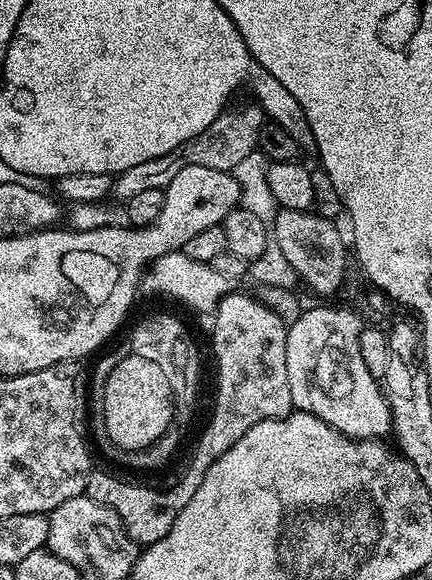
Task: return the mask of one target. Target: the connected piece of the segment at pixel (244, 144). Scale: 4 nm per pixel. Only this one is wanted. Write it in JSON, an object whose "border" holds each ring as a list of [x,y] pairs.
{"border":[[[229,107],[221,112],[218,118],[214,118],[212,125],[202,134],[198,134],[193,140],[187,140],[181,148],[167,152],[164,156],[154,158],[142,166],[134,166],[129,172],[119,173],[114,180],[114,196],[120,202],[126,202],[134,194],[141,190],[154,190],[155,188],[167,188],[168,184],[186,166],[210,166],[210,170],[222,170],[231,172],[246,154],[257,151],[260,140],[260,127],[266,124],[266,117],[259,107],[235,108]]]}

